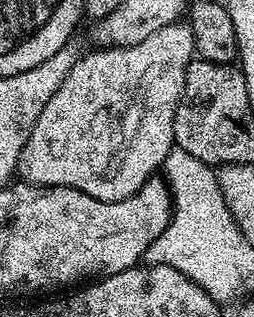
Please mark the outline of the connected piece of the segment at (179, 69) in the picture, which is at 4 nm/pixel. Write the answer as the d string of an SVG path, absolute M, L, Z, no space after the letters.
M176 23L153 31L149 39L141 39L133 47L99 47L94 51L80 56L61 87L45 103L45 111L29 131L17 173L29 185L64 185L93 199L123 201L162 170L163 161L175 145L173 119L183 97L187 69L196 56L195 40L190 24Z

